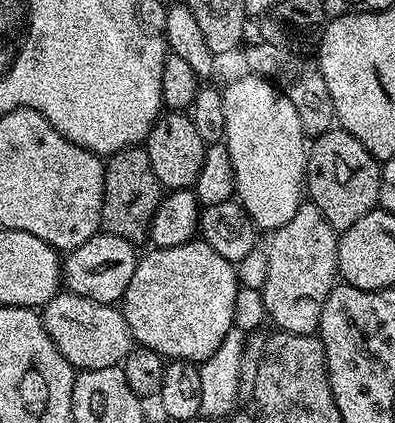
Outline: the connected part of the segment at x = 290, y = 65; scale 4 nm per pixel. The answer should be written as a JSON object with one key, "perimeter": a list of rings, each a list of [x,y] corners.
{"perimeter":[[[256,40],[256,43],[252,47],[247,47],[244,50],[244,54],[251,73],[258,77],[267,78],[281,93],[289,98],[291,104],[294,104],[305,135],[315,136],[333,129],[334,123],[336,122],[336,113],[334,112],[334,104],[330,100],[330,88],[326,88],[326,80],[322,76],[319,65],[313,59],[311,62],[310,59],[303,58],[300,55],[303,53],[297,52],[295,49],[286,46],[275,46],[263,40]]]}

